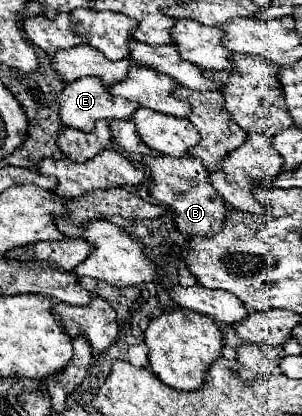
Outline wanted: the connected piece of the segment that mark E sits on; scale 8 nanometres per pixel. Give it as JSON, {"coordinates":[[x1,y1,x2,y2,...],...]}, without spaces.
{"coordinates":[[79,78,75,82,65,84,61,94,57,96,59,104,59,122,67,128,75,128,81,132,91,132,97,120,109,120,109,118,131,118,137,110,133,104,127,104,127,100,119,96,111,96,107,92,107,84,103,84,99,78]]}

